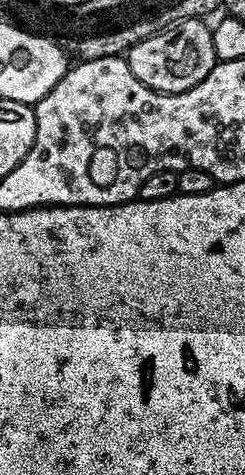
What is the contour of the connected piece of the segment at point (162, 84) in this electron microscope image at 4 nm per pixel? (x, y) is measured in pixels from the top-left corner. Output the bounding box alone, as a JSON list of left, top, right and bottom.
[125,17,216,95]

